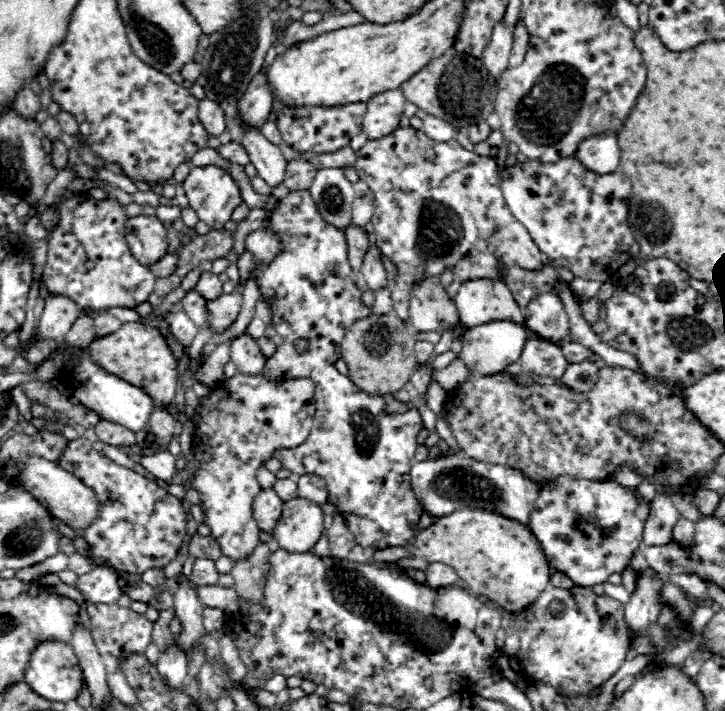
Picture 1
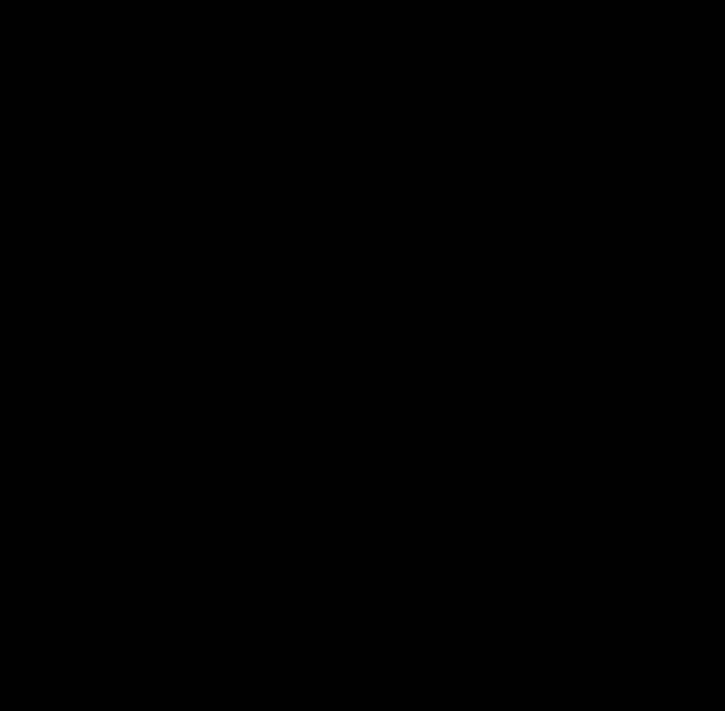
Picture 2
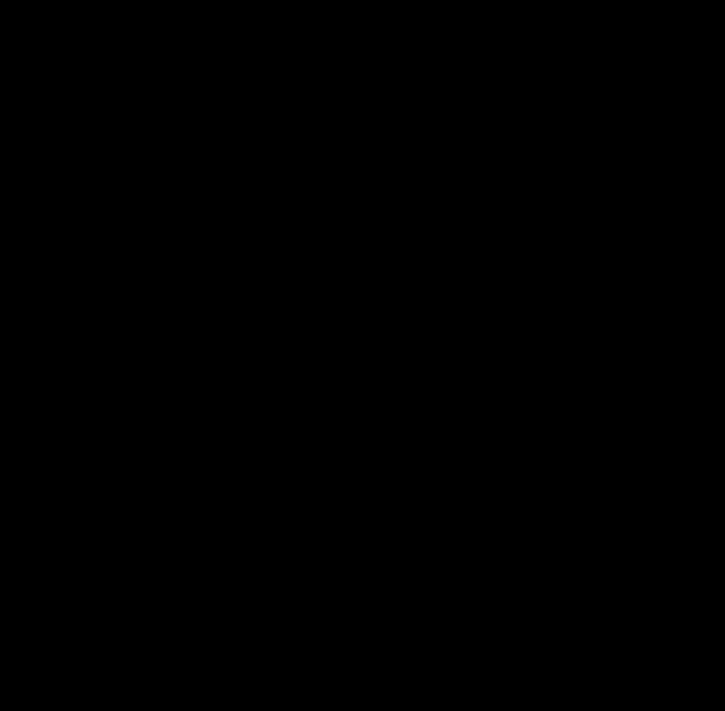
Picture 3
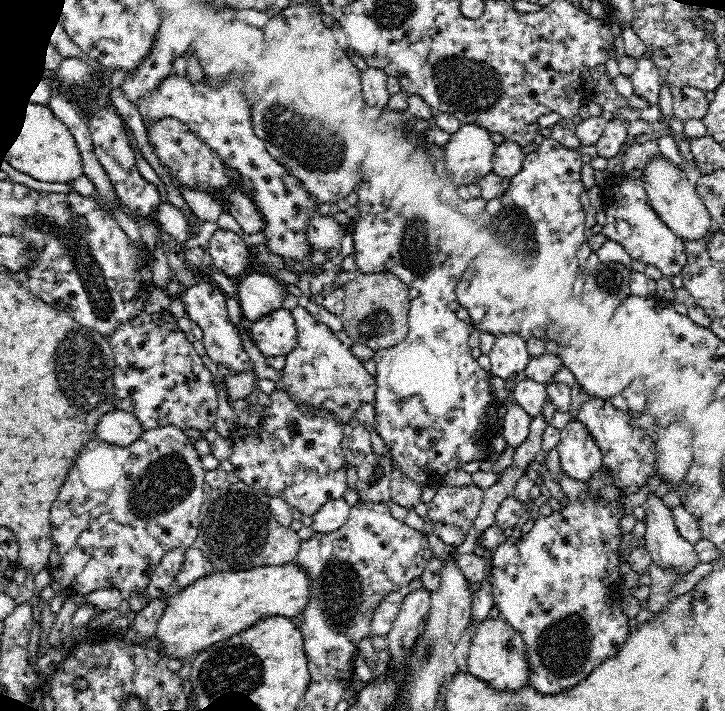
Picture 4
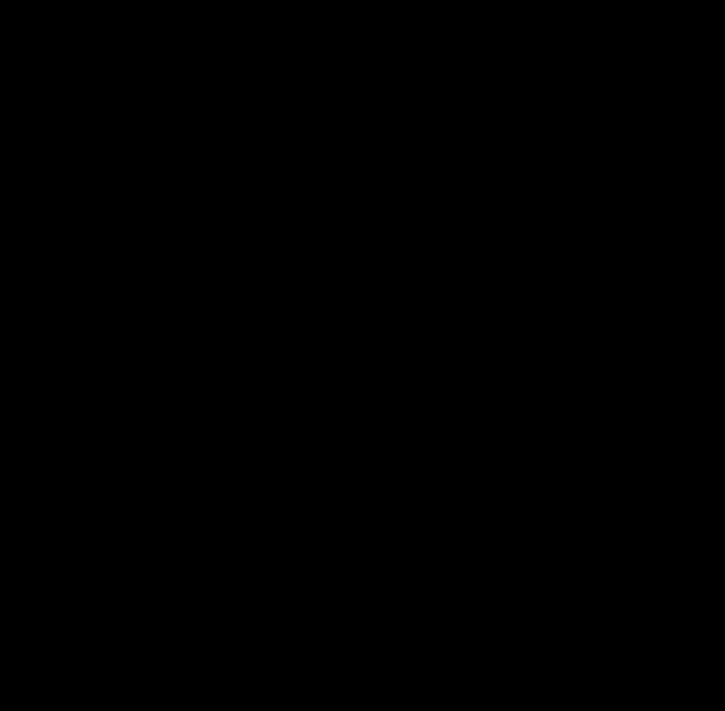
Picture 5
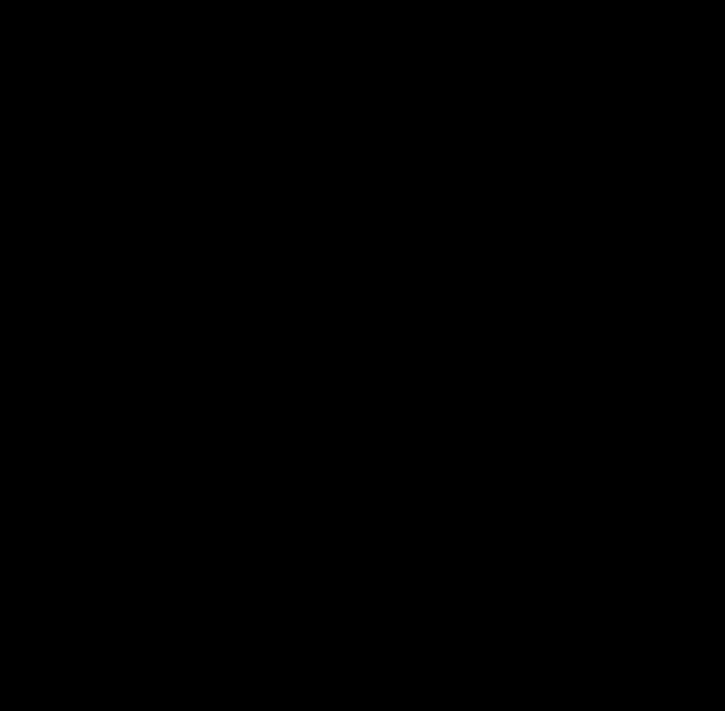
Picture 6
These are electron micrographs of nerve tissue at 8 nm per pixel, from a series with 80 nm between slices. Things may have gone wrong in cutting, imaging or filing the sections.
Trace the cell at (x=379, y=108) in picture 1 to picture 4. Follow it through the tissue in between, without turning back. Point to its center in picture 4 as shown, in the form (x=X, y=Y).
(x=331, y=517)

